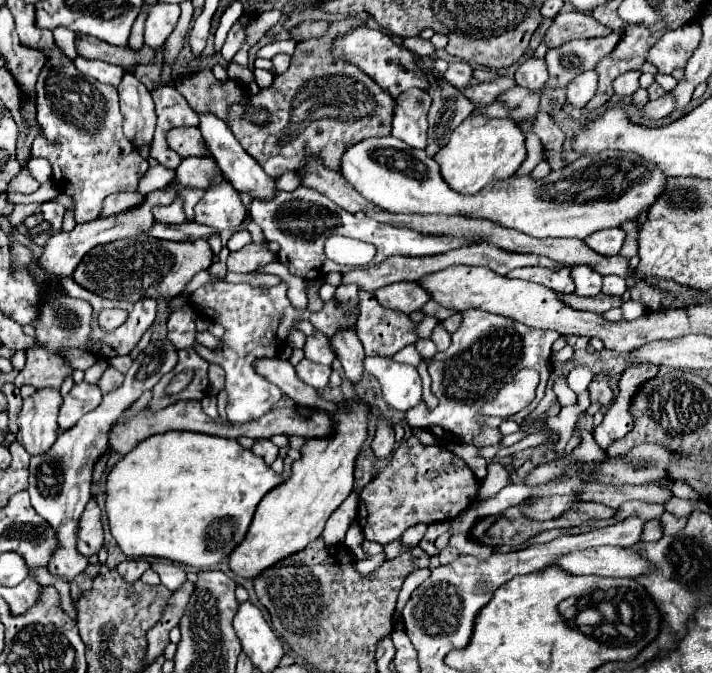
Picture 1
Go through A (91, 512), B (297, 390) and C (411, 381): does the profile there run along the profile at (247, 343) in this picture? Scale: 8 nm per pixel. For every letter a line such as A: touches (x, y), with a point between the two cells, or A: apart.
A: apart
B: touches (265, 376)
C: apart

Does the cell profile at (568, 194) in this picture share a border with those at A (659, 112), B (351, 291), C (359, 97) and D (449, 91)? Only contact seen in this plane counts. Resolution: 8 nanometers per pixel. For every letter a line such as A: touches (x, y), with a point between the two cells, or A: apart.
A: apart
B: apart
C: touches (356, 143)
D: touches (427, 153)

